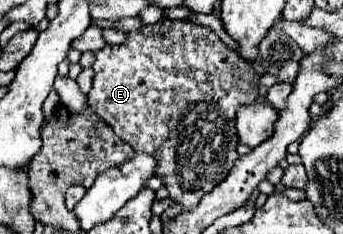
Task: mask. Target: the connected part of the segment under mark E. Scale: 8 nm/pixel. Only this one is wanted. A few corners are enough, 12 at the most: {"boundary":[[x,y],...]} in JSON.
{"boundary":[[163,19],[95,53],[91,109],[183,211],[237,161],[255,69]]}

